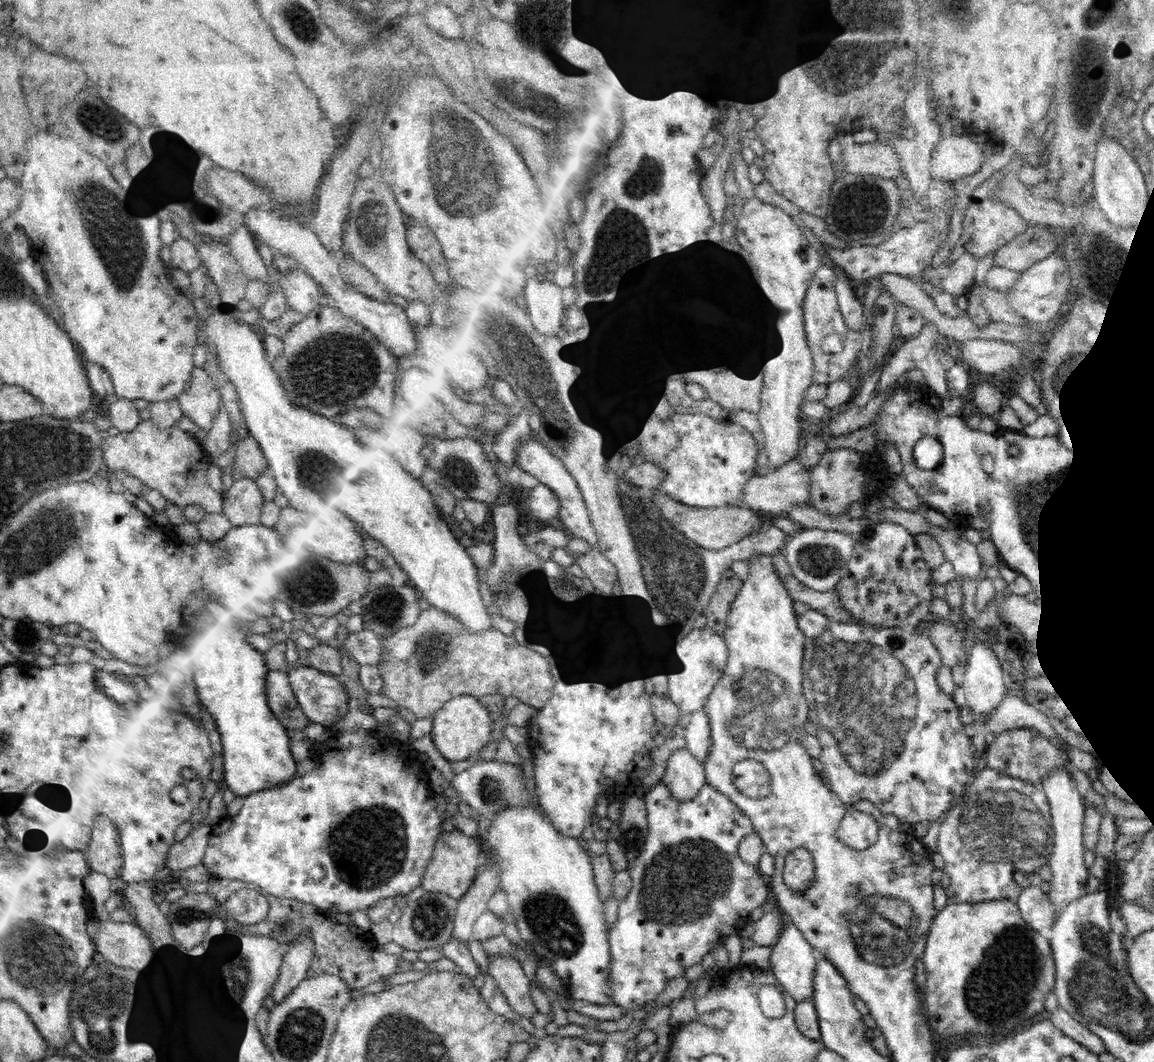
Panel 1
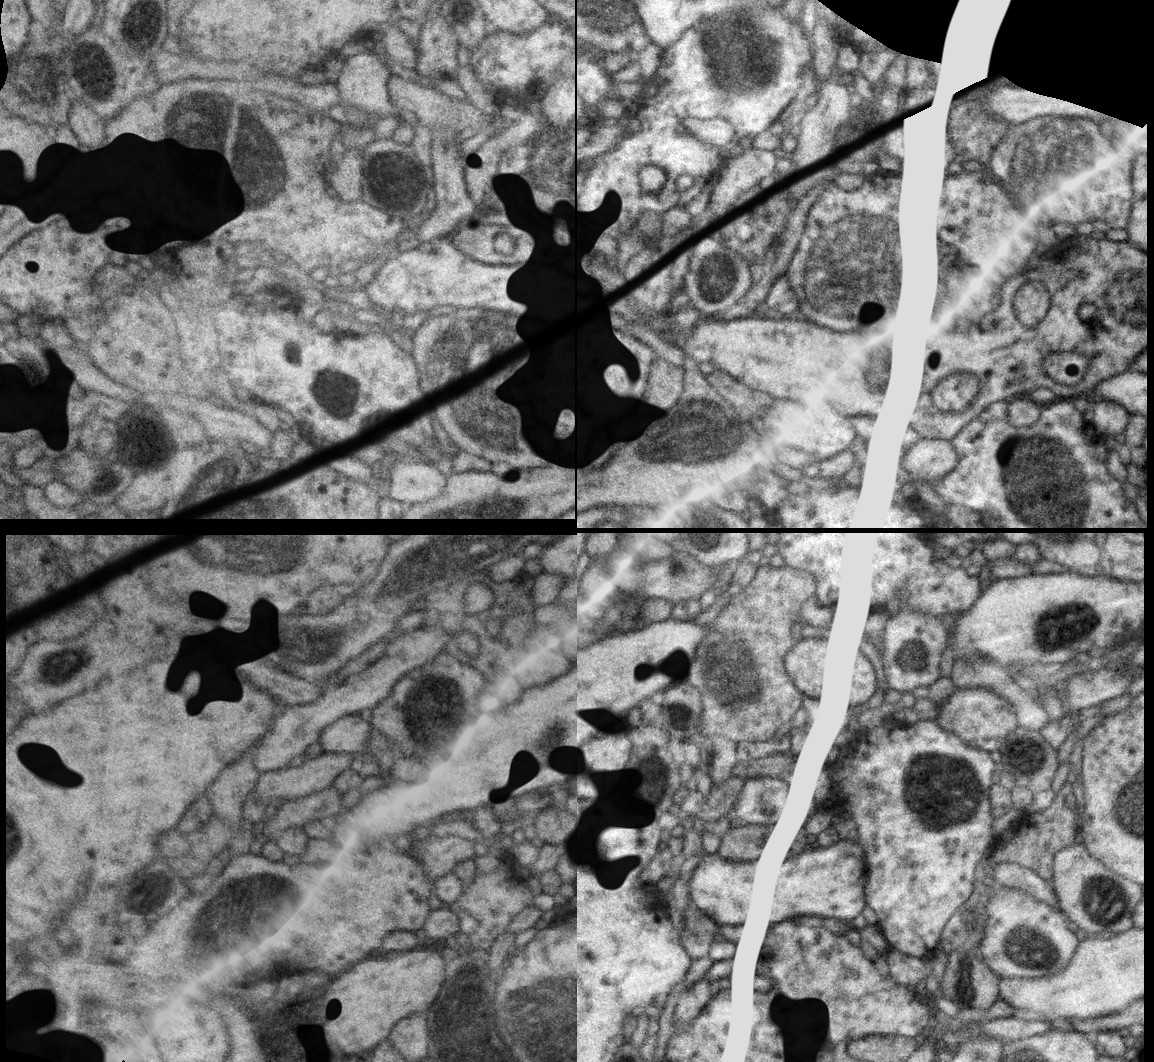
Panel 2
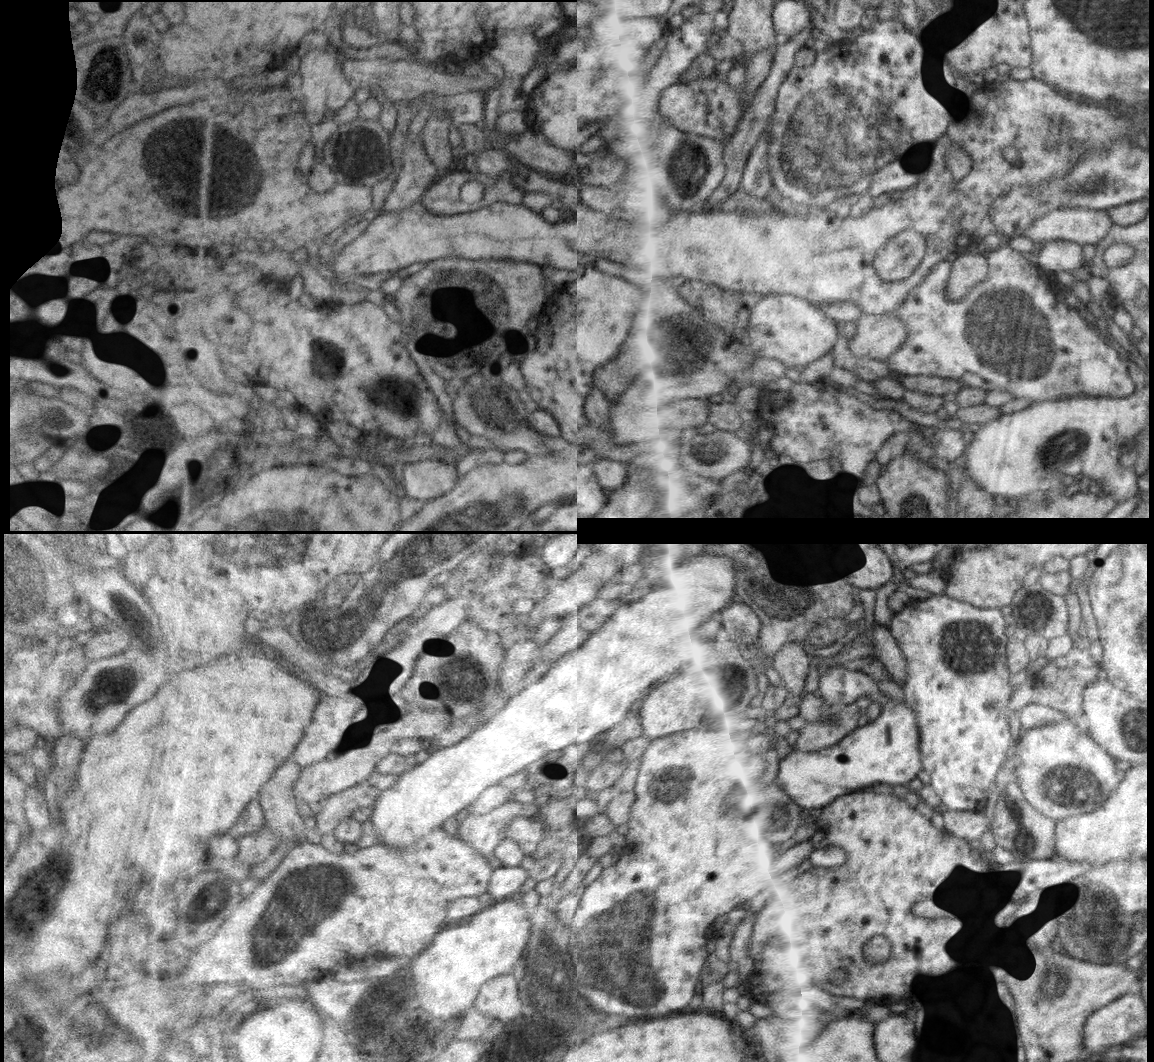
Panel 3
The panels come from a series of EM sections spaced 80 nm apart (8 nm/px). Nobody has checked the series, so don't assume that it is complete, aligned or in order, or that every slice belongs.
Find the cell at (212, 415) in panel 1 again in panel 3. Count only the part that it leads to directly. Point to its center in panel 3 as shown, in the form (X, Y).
(488, 831)

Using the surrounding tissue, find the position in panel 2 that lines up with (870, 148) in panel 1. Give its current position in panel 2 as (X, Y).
(341, 158)

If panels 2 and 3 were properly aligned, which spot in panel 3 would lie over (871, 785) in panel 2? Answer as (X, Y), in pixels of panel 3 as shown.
(906, 657)

